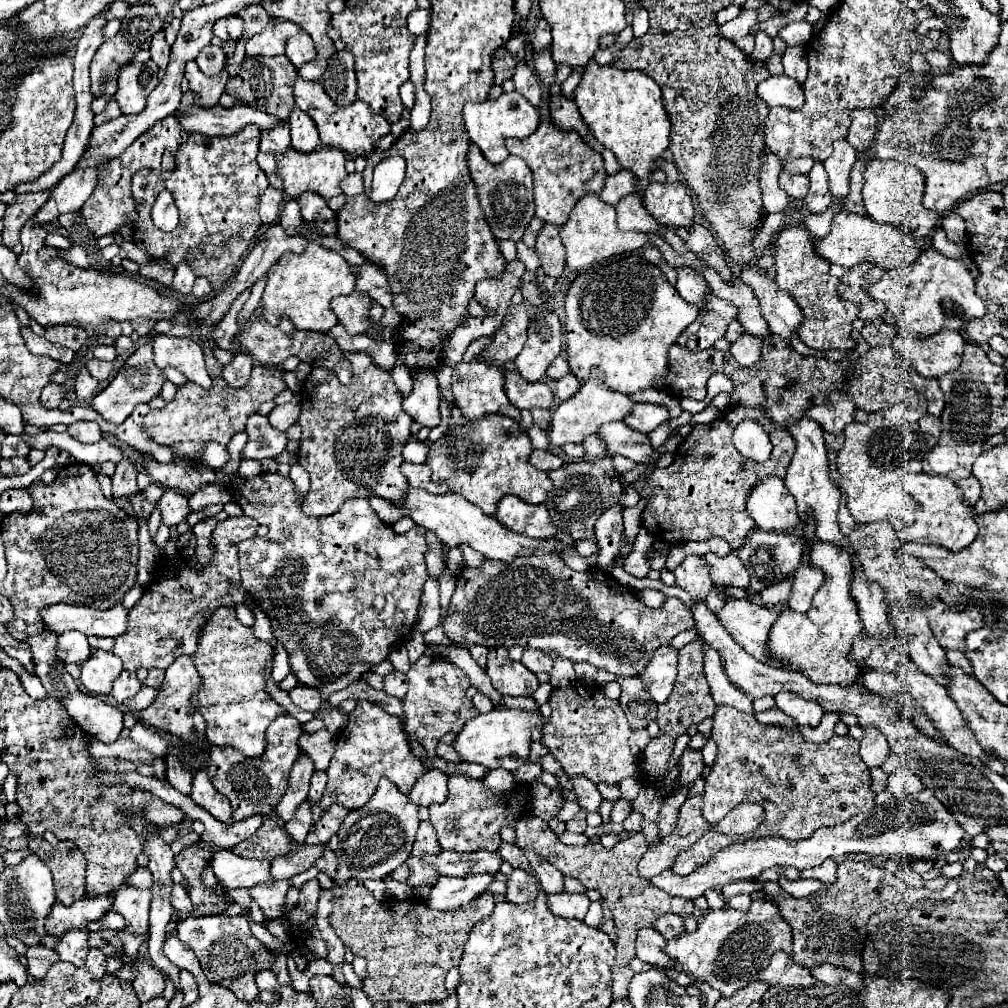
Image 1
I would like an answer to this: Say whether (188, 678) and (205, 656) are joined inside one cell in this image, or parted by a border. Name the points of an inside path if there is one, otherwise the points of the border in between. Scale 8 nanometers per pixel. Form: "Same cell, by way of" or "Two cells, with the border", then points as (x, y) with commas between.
Two cells, with the border (192, 656), (194, 665), (201, 677), (201, 685), (200, 688), (197, 688), (197, 692), (193, 692), (191, 702), (206, 722), (204, 740)

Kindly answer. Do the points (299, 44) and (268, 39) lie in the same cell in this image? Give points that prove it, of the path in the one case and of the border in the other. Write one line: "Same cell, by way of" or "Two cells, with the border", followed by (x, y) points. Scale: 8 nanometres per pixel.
Two cells, with the border (285, 54), (287, 40), (289, 38), (292, 38), (294, 35), (299, 34), (301, 28)

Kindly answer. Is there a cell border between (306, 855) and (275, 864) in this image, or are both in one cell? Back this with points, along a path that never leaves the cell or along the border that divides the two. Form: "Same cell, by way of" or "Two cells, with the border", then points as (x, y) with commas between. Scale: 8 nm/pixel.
Same cell, by way of (293, 867)

